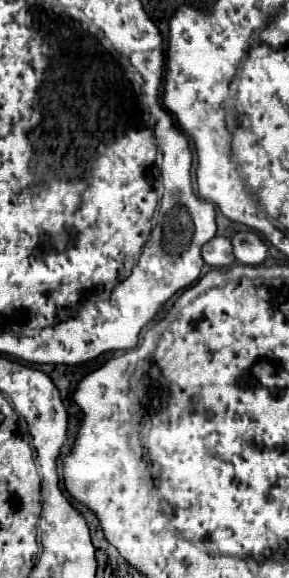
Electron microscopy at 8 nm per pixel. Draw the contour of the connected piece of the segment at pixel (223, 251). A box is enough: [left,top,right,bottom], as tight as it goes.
[202,236,236,268]

